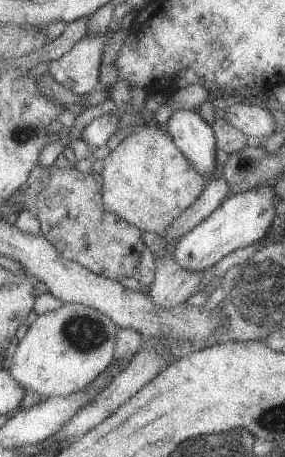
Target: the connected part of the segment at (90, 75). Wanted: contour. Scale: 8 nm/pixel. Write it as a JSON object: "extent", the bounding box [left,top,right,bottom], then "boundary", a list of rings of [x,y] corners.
{"extent":[49,34,107,96],"boundary":[[[86,34],[59,60],[53,60],[49,74],[71,93],[83,96],[93,89],[101,90],[99,67],[107,34]]]}

